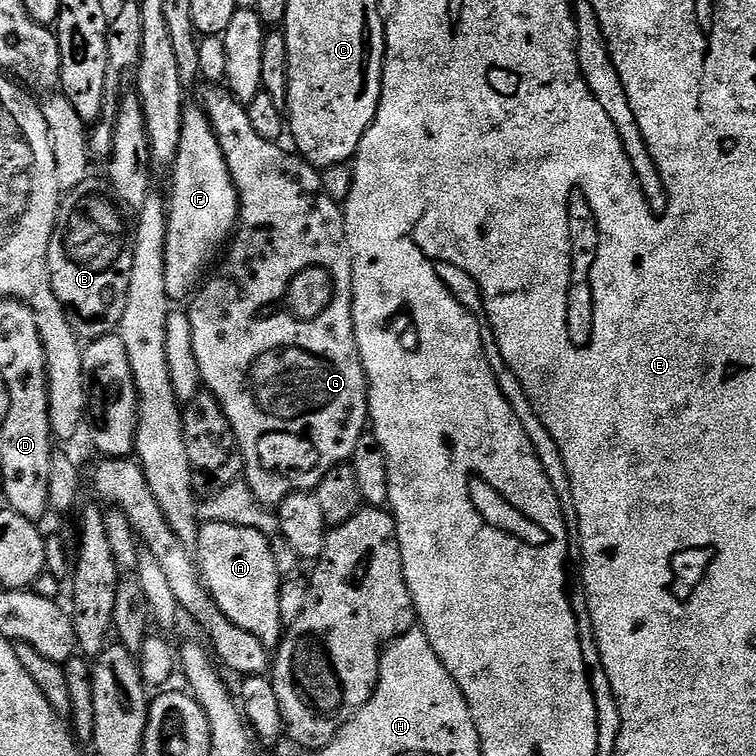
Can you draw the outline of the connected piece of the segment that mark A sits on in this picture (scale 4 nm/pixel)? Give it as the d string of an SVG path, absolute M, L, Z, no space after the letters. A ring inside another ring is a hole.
M201 523L194 556L198 561L204 584L208 587L214 602L218 602L222 614L226 614L226 618L230 618L230 622L234 622L234 626L238 626L246 634L254 634L254 638L258 638L258 642L265 644L269 650L275 649L281 643L286 626L278 610L282 577L278 574L278 566L274 566L271 539L263 536L258 530L250 530L246 526Z

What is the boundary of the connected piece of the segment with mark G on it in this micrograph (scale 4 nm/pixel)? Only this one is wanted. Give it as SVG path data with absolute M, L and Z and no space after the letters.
M208 86L205 90L202 111L212 124L216 141L220 143L220 153L224 156L236 192L240 196L240 218L238 231L227 249L228 261L221 266L220 273L212 281L209 279L191 297L192 308L189 307L187 313L190 318L190 330L194 330L194 354L198 358L201 385L218 398L238 438L238 446L244 455L243 479L260 499L261 504L279 506L290 494L313 491L320 485L322 478L326 478L331 468L351 461L354 446L358 446L358 438L366 434L370 424L368 379L364 376L364 367L360 361L352 325L352 256L348 253L348 242L344 239L344 213L341 205L334 203L322 190L320 172L299 155L279 148L281 145L277 141L262 138L262 134L258 134L258 130L250 126L247 107L223 87L220 87L221 89L218 87L220 86Z

